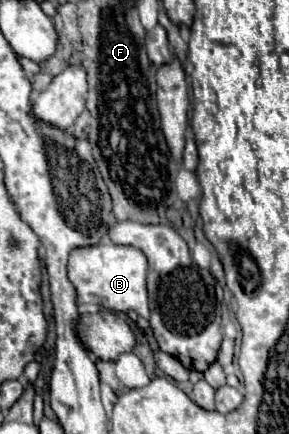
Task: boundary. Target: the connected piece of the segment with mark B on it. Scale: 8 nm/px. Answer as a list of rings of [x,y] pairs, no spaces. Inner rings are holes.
[[[98,243],[90,247],[76,247],[68,261],[68,279],[76,289],[76,303],[96,303],[108,311],[136,311],[148,319],[148,293],[146,293],[148,263],[140,249],[116,243]]]

